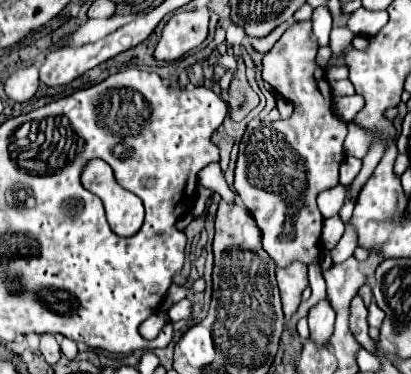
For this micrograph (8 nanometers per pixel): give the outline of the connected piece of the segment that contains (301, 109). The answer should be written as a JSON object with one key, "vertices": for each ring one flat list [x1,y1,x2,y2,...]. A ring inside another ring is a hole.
{"vertices":[[295,22,289,26,263,58,263,80,267,80,283,98,295,106,293,116,289,120,271,122,271,126,247,126,239,144,235,192,241,192,241,200,263,234,263,248,279,268,291,264,293,260,309,264,319,258,323,216,315,204,315,198,319,192,339,184,339,166,345,158,341,148,347,136,347,124,333,112,331,88,325,80,325,72,315,64,315,54,317,42,311,38,311,22]]}

